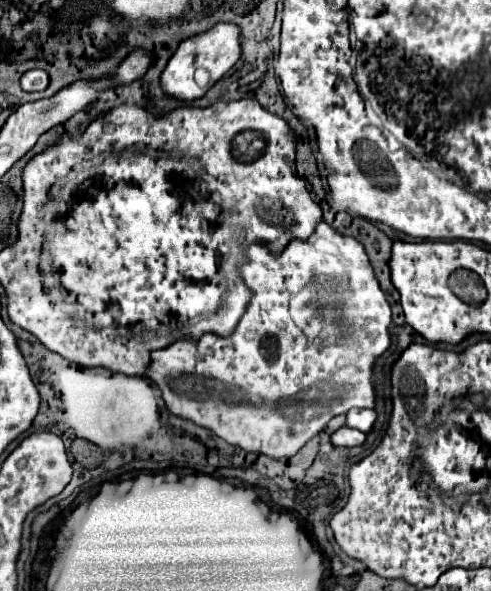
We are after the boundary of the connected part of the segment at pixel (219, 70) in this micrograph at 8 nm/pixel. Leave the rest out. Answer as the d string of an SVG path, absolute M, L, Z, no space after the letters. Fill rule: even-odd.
M217 23L213 29L209 29L207 33L201 33L197 37L191 37L191 39L185 39L177 51L173 53L173 57L169 59L165 71L161 73L161 87L163 87L163 93L167 97L173 97L173 99L179 99L179 101L195 101L195 99L201 99L209 87L213 87L241 57L241 31L237 25L231 25L231 23ZM199 67L205 67L211 75L211 81L207 85L207 89L201 89L193 75Z

